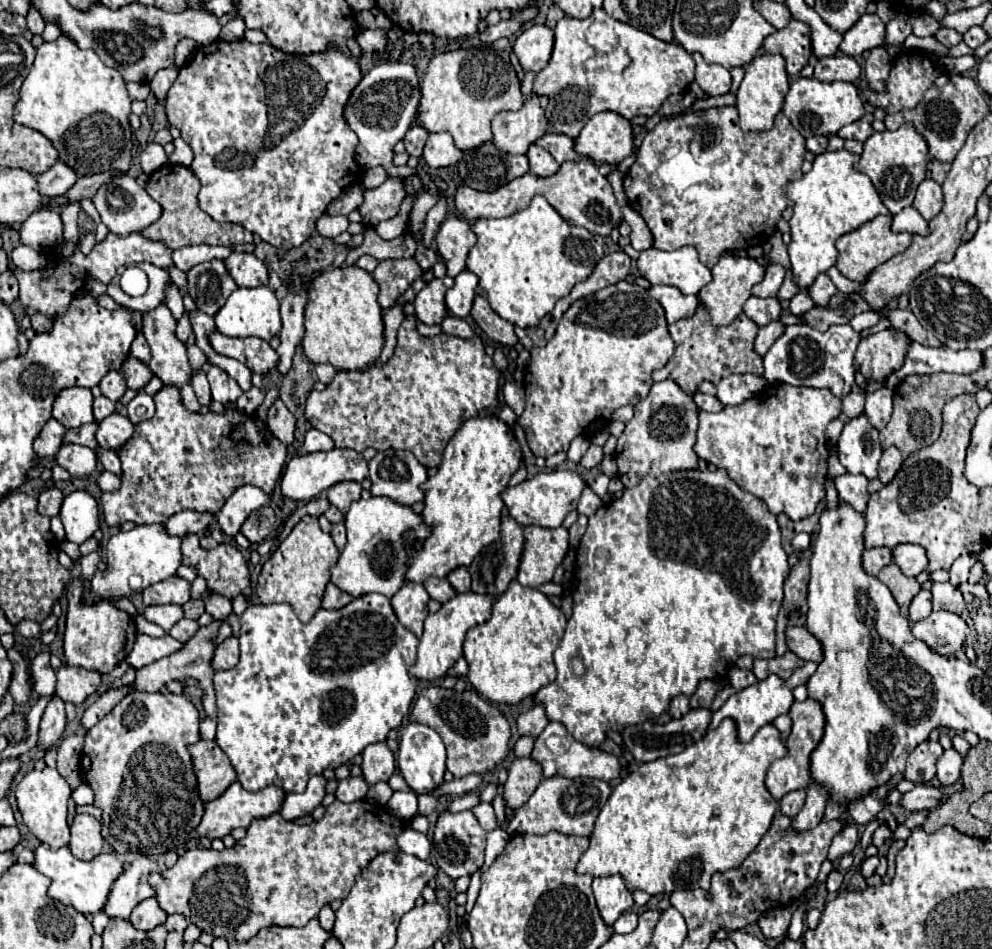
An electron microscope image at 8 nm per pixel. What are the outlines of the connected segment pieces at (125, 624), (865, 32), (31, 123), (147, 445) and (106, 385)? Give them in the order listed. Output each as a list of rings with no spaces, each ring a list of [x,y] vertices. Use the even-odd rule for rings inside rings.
[[[72,580],[68,584],[66,598],[68,598],[66,632],[64,632],[66,664],[94,670],[98,674],[110,674],[132,652],[132,646],[136,640],[134,618],[104,600],[92,606],[84,606],[80,602],[82,600],[82,580]]]
[[[864,14],[846,34],[840,44],[840,52],[848,56],[858,56],[866,50],[882,46],[886,40],[886,24],[878,14]]]
[[[62,34],[58,40],[44,42],[40,48],[36,48],[36,60],[20,88],[20,100],[14,108],[14,120],[50,138],[60,152],[60,160],[72,166],[78,176],[106,172],[112,168],[128,172],[132,158],[132,128],[128,124],[128,116],[132,112],[130,104],[132,100],[126,92],[122,74],[116,68],[106,66],[92,48],[82,50],[72,38]]]
[[[164,386],[156,396],[156,414],[154,418],[136,424],[134,436],[122,444],[116,454],[122,460],[120,474],[120,490],[102,494],[102,514],[108,526],[120,526],[130,520],[134,524],[150,524],[150,522],[166,522],[170,516],[182,510],[200,510],[200,512],[218,512],[224,502],[232,496],[232,492],[244,484],[254,484],[268,494],[274,490],[280,480],[282,468],[286,464],[286,446],[272,436],[266,426],[266,412],[278,400],[278,388],[268,390],[264,402],[258,406],[254,414],[248,414],[238,408],[236,402],[224,404],[224,412],[206,412],[194,414],[186,410],[180,398],[180,390],[176,386]]]
[[[108,372],[98,386],[100,386],[102,394],[106,398],[110,398],[112,402],[118,402],[126,392],[126,380],[124,380],[124,376],[120,372]]]

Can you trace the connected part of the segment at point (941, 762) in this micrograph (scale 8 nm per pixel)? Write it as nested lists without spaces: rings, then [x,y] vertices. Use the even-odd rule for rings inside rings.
[[[954,748],[944,750],[944,754],[938,758],[938,774],[936,774],[940,784],[942,786],[954,784],[960,778],[960,770],[962,770],[962,756]]]

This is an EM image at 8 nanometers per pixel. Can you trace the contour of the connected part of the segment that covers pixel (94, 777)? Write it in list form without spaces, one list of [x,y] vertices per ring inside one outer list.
[[[130,692],[122,698],[122,702],[118,702],[118,706],[114,706],[114,710],[110,710],[110,714],[106,714],[102,718],[102,722],[98,722],[98,726],[94,726],[92,730],[86,732],[86,742],[84,742],[84,750],[82,750],[82,778],[90,784],[90,788],[94,790],[94,806],[102,808],[102,838],[114,848],[114,852],[138,852],[144,856],[162,856],[170,850],[178,850],[182,844],[186,844],[186,838],[190,838],[190,832],[196,830],[196,826],[200,824],[202,816],[204,816],[204,800],[198,794],[198,780],[194,774],[194,764],[192,764],[192,756],[188,752],[190,744],[200,742],[200,714],[196,710],[196,706],[186,698],[186,696],[176,696],[176,694],[146,694],[146,692]]]

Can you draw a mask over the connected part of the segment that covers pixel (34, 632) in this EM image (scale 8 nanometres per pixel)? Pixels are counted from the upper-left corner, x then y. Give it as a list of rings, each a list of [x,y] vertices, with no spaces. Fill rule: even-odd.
[[[22,620],[22,622],[16,626],[16,630],[18,630],[24,638],[28,638],[28,640],[34,640],[34,638],[40,638],[40,636],[42,636],[42,628],[40,628],[40,624],[34,622],[34,620]]]

